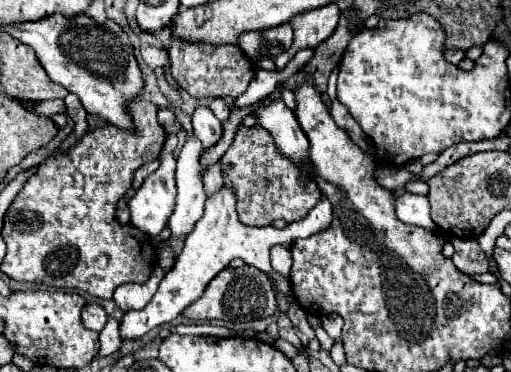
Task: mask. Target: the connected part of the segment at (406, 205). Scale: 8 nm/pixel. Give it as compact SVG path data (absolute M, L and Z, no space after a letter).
M405 192L403 196L397 198L395 210L397 210L397 218L401 222L421 226L421 228L427 228L427 230L435 230L435 222L429 216L427 196L417 196L417 194Z

